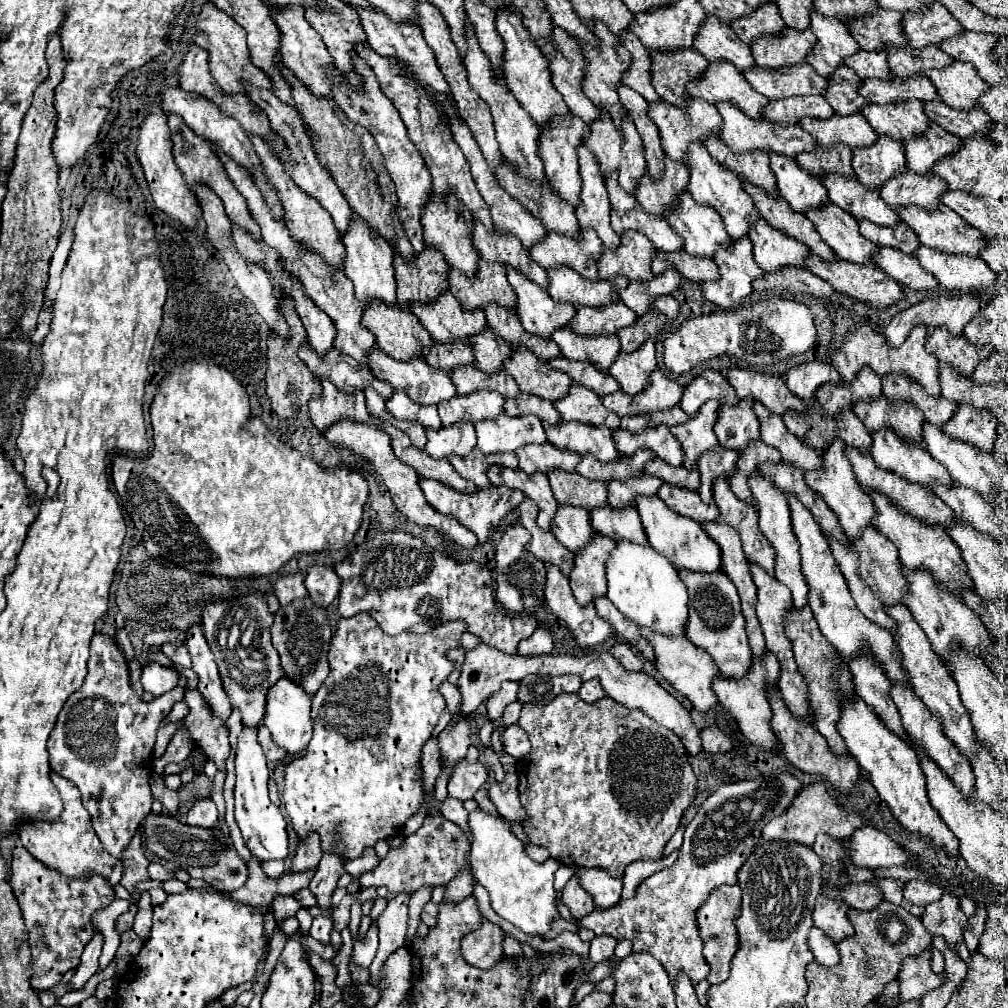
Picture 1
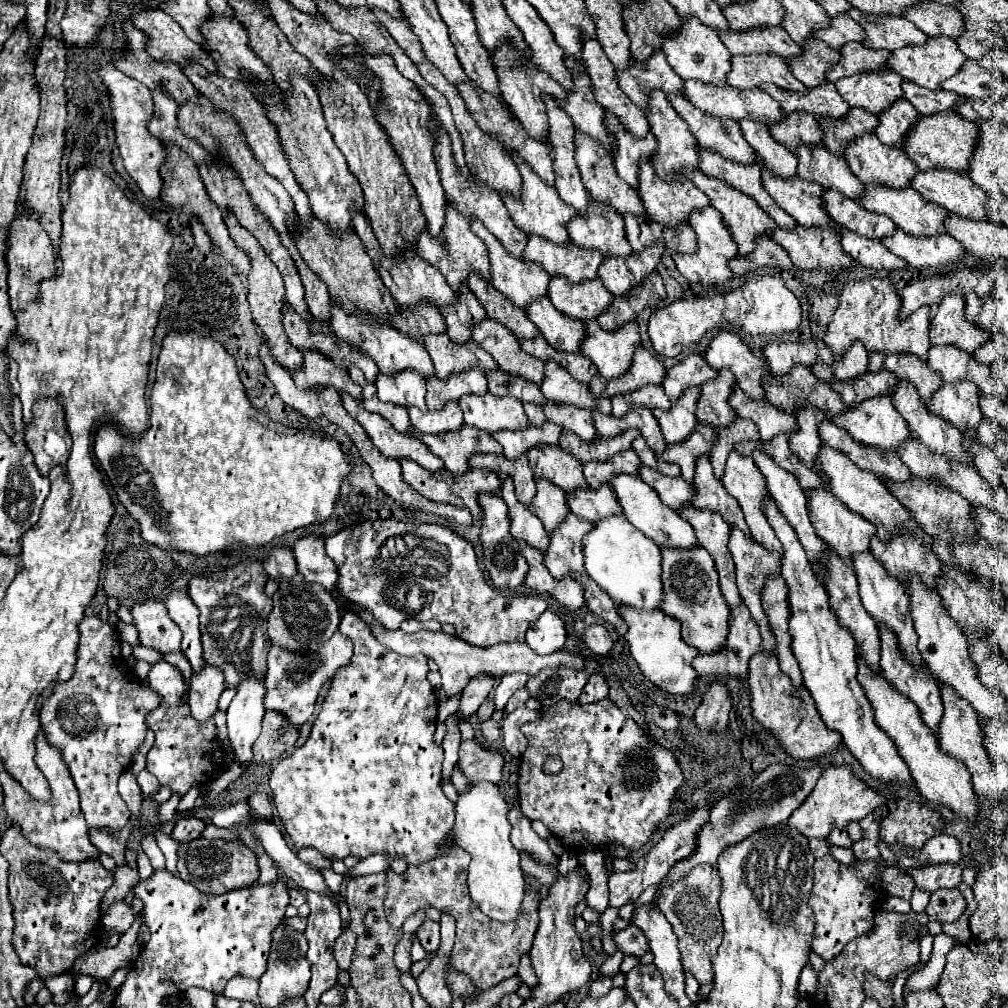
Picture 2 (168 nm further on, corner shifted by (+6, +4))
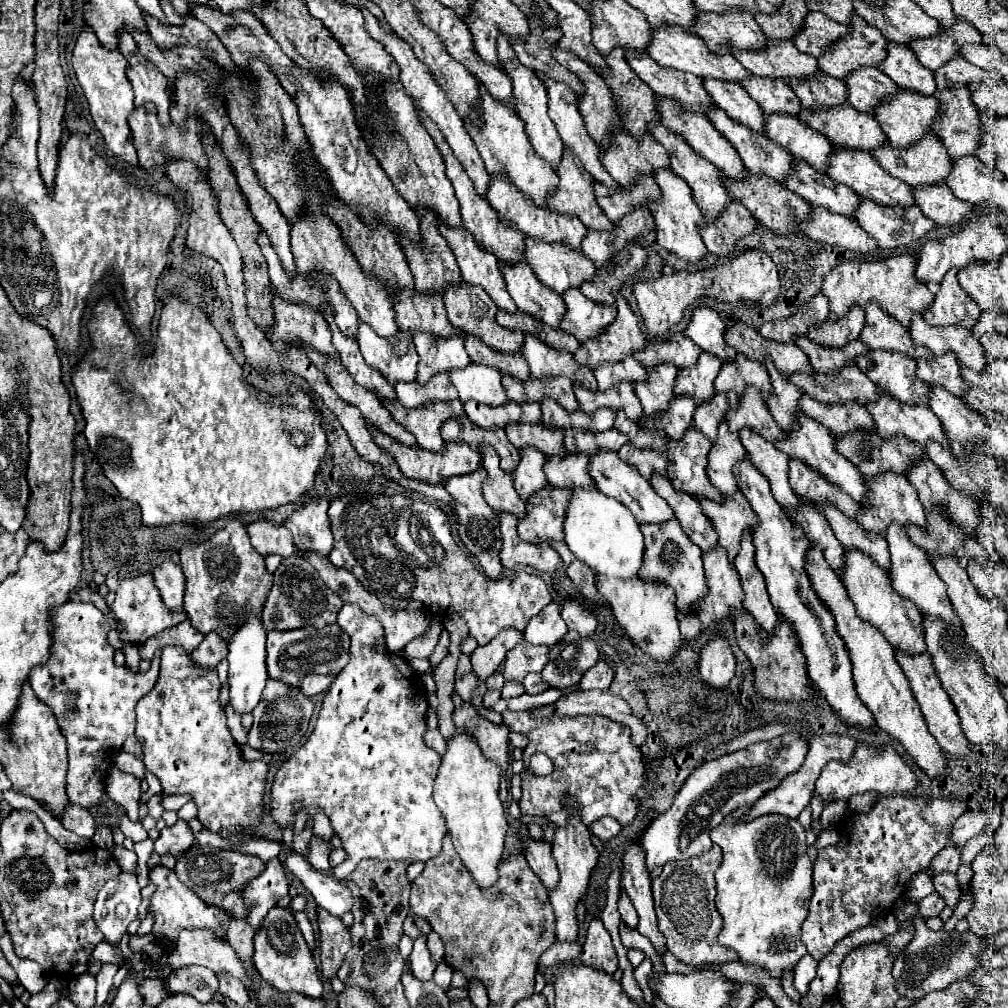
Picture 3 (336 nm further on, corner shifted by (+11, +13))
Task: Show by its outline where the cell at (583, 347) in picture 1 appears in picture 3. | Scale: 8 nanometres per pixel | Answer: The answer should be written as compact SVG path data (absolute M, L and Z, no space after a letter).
M502 267L502 275L506 281L506 291L522 313L540 319L552 329L560 329L566 303L554 291L544 289L536 275L532 275L530 267Z

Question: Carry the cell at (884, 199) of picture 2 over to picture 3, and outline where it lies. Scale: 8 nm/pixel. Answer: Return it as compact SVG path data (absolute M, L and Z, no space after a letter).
M834 149L830 155L830 165L828 165L828 175L836 181L842 183L846 187L850 187L852 191L856 191L860 197L870 199L874 203L880 205L892 205L892 207L912 207L914 201L914 193L912 187L892 175L888 175L878 161L874 159L872 153L864 153L864 151L852 151L852 149Z

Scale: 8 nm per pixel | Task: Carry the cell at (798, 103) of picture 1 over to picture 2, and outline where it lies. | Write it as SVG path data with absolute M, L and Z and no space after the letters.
M777 54L731 56L731 72L725 82L739 90L757 88L761 82L773 82L785 90L795 92L805 90L805 86L791 74L785 60L781 60Z

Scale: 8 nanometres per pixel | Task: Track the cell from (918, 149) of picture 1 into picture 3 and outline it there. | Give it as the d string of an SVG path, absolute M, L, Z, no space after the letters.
M862 67L860 71L854 71L848 81L848 103L868 115L876 113L876 107L882 105L888 95L898 93L898 85L884 75L882 71L876 71L872 67Z

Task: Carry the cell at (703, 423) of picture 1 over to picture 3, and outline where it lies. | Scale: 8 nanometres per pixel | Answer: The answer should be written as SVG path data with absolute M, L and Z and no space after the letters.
M666 363L656 367L656 371L650 371L646 383L636 383L634 391L646 415L664 415L668 411L670 403L676 399L674 395L676 377L678 377L678 369Z

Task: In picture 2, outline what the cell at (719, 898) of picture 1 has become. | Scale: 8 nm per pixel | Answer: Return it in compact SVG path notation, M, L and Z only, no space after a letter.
M701 864L693 868L689 876L683 876L681 880L669 884L669 888L663 888L657 902L659 910L665 914L665 918L673 926L673 932L679 938L681 964L685 972L691 972L699 980L699 984L707 984L713 980L711 960L717 954L717 948L721 946L721 940L723 940L719 894L721 894L721 878L719 878L717 866Z

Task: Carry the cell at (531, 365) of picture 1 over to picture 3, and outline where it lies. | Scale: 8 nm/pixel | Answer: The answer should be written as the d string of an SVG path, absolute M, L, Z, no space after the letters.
M462 283L458 289L446 289L444 293L444 305L448 311L448 319L454 323L454 327L460 327L468 331L470 335L478 337L488 347L494 347L502 353L522 353L524 345L524 333L522 331L508 331L496 323L496 311L498 307L492 303L492 299L486 295L482 287L472 287L468 283Z

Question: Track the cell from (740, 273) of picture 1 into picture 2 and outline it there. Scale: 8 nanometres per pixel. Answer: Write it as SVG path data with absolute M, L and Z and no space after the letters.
M705 206L705 208L693 210L689 214L689 224L697 234L697 252L693 252L693 254L671 254L677 270L689 282L695 282L701 286L709 286L709 284L719 286L719 284L725 284L727 280L731 280L733 274L729 272L727 262L729 262L729 258L737 256L737 244L733 242L727 226L723 224L721 214L713 206Z

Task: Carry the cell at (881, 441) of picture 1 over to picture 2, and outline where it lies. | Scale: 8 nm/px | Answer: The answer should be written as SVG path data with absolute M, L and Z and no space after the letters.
M877 396L877 400L869 400L861 408L847 408L843 414L827 418L847 430L857 442L881 450L897 450L909 438L907 422L893 408L891 396Z

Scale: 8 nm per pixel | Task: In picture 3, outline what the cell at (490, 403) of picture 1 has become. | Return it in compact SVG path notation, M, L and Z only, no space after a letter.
M416 333L414 345L420 355L418 363L418 383L428 383L438 373L450 373L452 369L464 369L472 363L468 353L464 351L462 337L450 339L434 339L428 333Z

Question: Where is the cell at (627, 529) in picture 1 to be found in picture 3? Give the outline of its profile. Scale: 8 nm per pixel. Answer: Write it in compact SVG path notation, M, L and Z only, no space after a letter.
M568 455L568 459L548 459L544 465L546 479L558 489L598 489L592 475L588 475L590 459L586 455Z

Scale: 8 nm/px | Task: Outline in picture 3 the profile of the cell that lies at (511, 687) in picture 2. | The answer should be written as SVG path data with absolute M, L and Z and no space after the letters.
M522 641L514 649L508 651L504 661L504 679L506 681L520 681L530 671L542 671L548 663L548 647L544 645L530 645Z

